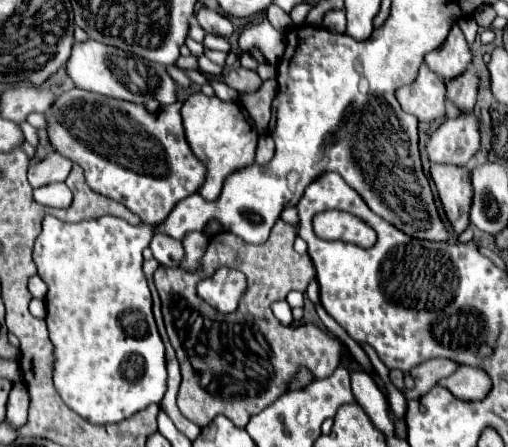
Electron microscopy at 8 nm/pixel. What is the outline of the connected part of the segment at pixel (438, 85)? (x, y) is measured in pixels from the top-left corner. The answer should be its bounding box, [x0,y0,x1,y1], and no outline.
[396,65,446,123]

